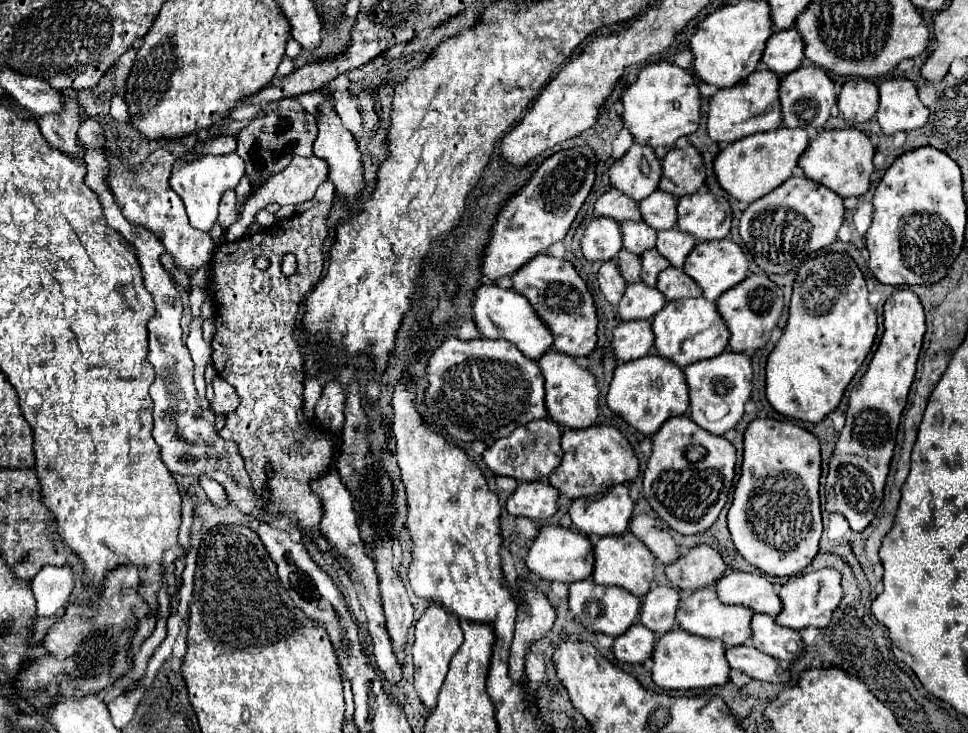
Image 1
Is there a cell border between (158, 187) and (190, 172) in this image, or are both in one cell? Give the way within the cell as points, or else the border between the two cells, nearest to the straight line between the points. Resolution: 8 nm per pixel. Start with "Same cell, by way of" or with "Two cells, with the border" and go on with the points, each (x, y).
Two cells, with the border (173, 170), (171, 171), (169, 183), (183, 200), (192, 228), (210, 233)

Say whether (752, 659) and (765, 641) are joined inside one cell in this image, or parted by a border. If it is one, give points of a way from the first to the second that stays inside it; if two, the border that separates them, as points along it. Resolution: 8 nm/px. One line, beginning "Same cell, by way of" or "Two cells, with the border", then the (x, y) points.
Two cells, with the border (749, 643), (760, 652), (764, 652), (764, 654), (779, 660), (782, 664), (788, 665)

